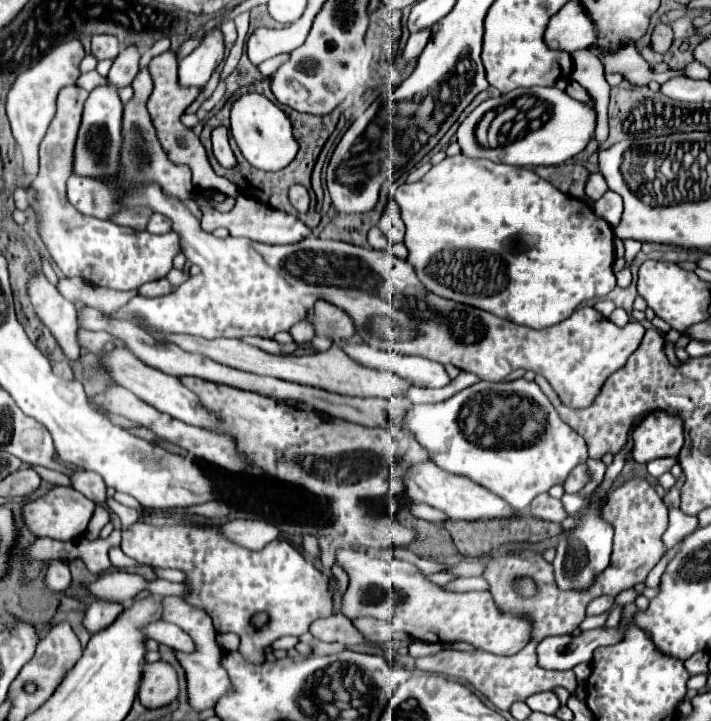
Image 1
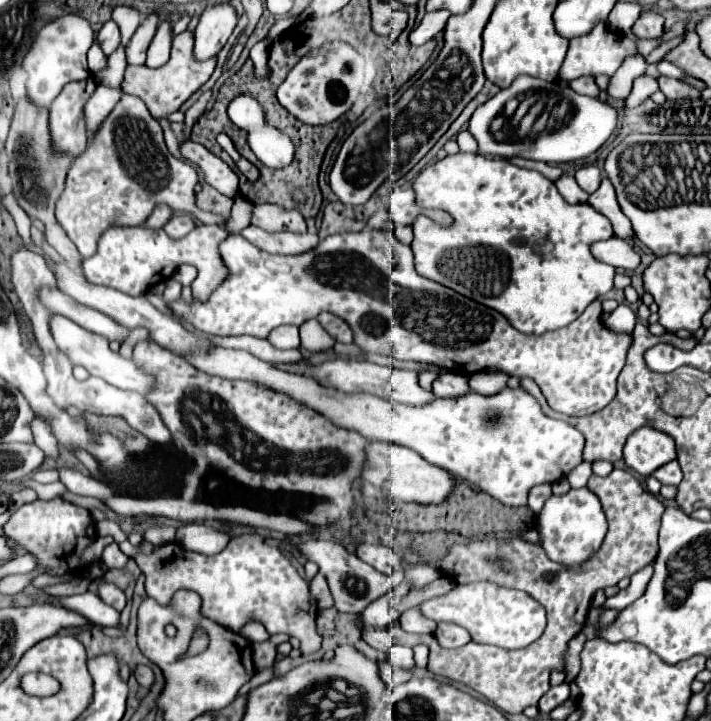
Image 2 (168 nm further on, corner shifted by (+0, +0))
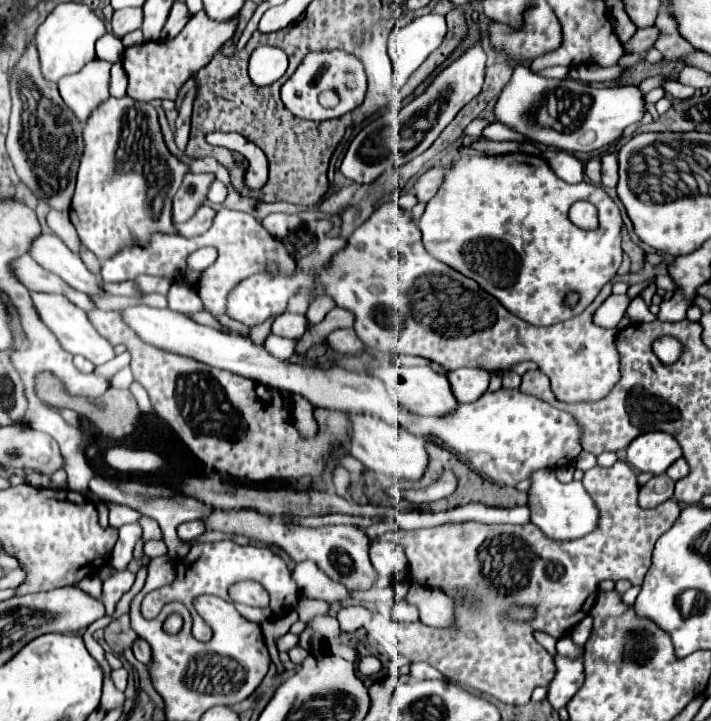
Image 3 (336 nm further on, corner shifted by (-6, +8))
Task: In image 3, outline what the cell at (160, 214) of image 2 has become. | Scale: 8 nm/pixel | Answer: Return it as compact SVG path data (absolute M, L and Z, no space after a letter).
M187 174L183 186L173 198L173 222L185 222L193 216L193 210L205 200L207 188L213 182L213 174Z

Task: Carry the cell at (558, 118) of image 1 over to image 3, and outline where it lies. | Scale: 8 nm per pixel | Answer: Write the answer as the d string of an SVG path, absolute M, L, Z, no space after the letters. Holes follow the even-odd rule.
M517 68L517 70L513 70L513 74L512 74L512 76L511 76L511 80L509 80L509 82L507 82L507 84L505 84L505 88L503 88L503 90L501 90L501 94L499 94L499 98L497 98L497 104L495 104L495 108L493 108L493 118L495 118L495 120L497 120L497 122L501 122L501 124L505 124L505 126L507 126L507 128L511 128L511 130L513 130L513 132L519 132L519 134L521 134L521 136L523 136L523 138L527 138L527 140L529 140L529 142L535 142L535 144L543 144L543 146L551 146L551 148L555 148L555 150L565 150L565 152L591 152L591 150L597 150L597 148L603 148L603 146L607 146L607 144L611 144L611 142L615 142L615 140L617 140L617 138L619 138L619 136L621 136L621 132L623 132L623 128L627 128L627 126L629 126L629 124L635 124L635 122L639 122L639 120L641 120L641 116L643 116L643 110L645 110L645 108L643 108L643 94L641 94L641 90L639 90L639 88L637 88L637 86L623 86L623 88L593 88L593 86L589 86L589 84L585 84L585 82L579 82L579 80L573 80L573 78L567 78L567 80L559 80L559 78L545 78L545 76L541 76L541 74L535 74L535 72L531 72L531 70L527 70L527 68ZM543 98L545 98L545 110L547 110L547 120L545 120L545 124L539 124L539 122L537 122L537 120L535 120L535 118L537 118L537 110L539 110L539 106L541 106L541 100L543 100ZM547 102L549 102L549 104L547 104ZM529 118L533 118L533 120L535 120L535 124L529 124Z

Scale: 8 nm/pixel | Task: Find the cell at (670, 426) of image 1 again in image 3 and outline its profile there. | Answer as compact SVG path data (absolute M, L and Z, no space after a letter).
M645 432L627 446L627 460L641 472L663 474L681 458L679 442L667 432Z

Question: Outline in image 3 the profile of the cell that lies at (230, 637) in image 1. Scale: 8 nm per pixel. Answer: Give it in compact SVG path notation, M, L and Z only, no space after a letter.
M288 632L277 640L277 648L279 652L288 652L291 648L299 643L299 635Z

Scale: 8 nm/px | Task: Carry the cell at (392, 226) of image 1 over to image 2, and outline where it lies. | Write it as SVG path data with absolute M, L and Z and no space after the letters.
M393 186L391 200L389 200L389 214L395 224L413 224L421 208L415 202L413 188L399 188Z

